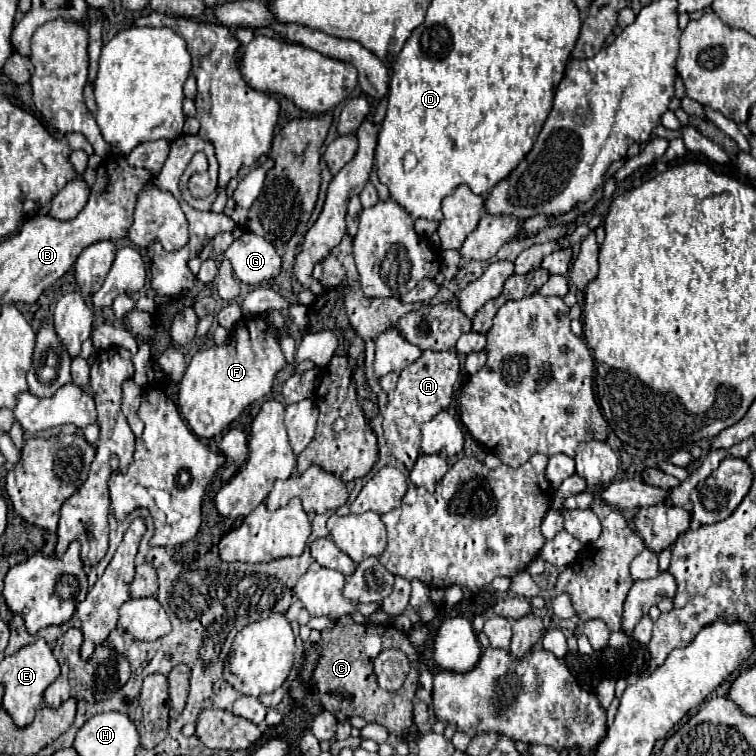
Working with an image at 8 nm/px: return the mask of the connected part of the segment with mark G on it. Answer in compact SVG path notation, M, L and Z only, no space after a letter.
M244 231L224 253L224 257L232 263L236 277L250 285L262 285L280 275L282 259L276 249L264 239L250 231Z

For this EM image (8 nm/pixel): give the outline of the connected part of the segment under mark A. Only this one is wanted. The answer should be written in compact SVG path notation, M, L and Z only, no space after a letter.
M424 351L410 367L406 367L398 377L398 387L388 397L388 407L384 411L384 439L390 447L390 453L406 465L410 471L420 453L420 427L422 423L436 417L444 411L452 399L454 383L460 373L460 361L456 351Z

